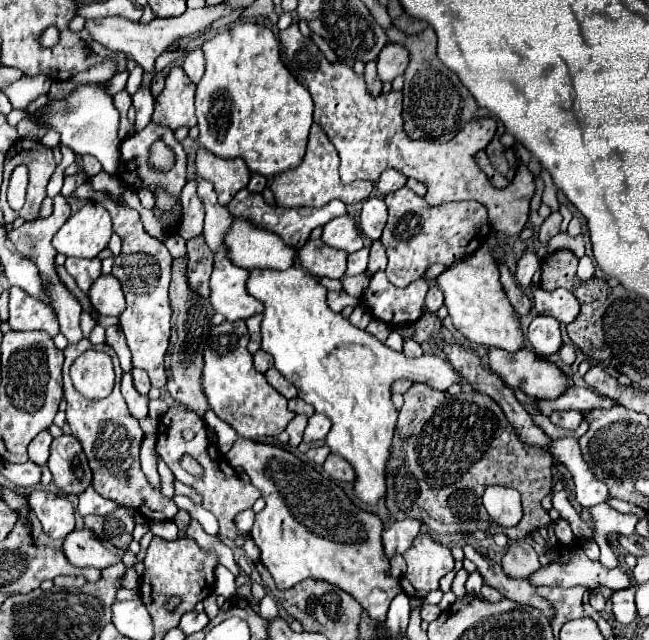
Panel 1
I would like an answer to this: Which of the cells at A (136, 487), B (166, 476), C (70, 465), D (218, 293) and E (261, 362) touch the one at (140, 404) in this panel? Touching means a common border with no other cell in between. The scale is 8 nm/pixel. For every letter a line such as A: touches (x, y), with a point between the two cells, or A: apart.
A: touches (124, 399)
B: apart
C: apart
D: apart
E: apart

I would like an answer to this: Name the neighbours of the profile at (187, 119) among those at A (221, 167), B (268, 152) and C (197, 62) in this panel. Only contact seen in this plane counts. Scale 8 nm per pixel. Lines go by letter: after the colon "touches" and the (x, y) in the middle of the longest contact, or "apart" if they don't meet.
A: apart
B: touches (194, 105)
C: touches (187, 75)

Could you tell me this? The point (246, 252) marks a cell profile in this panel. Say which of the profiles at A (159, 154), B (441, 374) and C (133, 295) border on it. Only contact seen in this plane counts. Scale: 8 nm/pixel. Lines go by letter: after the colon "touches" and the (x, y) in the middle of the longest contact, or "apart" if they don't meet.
A: apart
B: touches (271, 269)
C: apart

